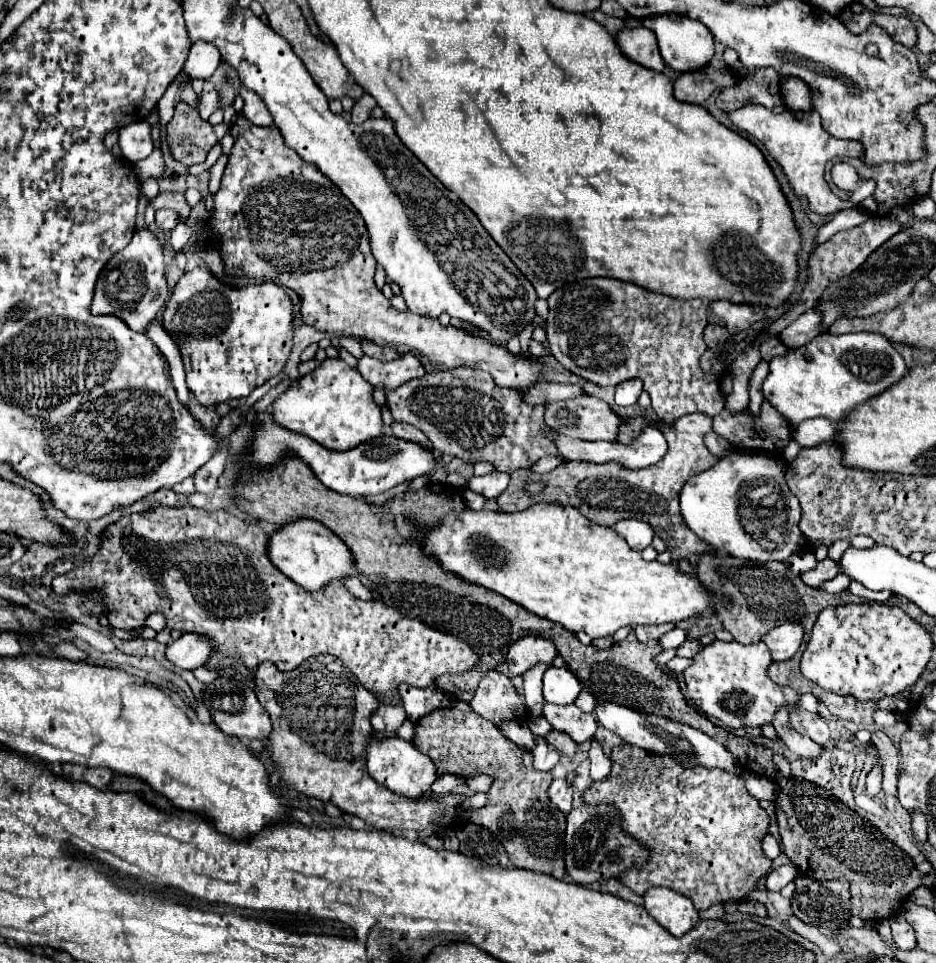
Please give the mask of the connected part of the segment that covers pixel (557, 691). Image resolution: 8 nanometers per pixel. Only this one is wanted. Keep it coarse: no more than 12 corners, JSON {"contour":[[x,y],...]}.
{"contour":[[547,668],[545,702],[567,706],[581,692],[569,668]]}

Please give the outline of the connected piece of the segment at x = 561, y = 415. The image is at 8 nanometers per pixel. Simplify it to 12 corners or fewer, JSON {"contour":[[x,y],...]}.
{"contour":[[591,396],[545,404],[545,424],[571,438],[615,442],[623,418]]}

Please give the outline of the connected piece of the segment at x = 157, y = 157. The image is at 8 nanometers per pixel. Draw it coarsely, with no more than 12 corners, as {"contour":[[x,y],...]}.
{"contour":[[155,148],[134,167],[141,183],[163,176],[162,151]]}

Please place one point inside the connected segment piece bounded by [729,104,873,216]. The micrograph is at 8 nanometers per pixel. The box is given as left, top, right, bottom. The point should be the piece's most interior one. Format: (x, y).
(796, 140)

